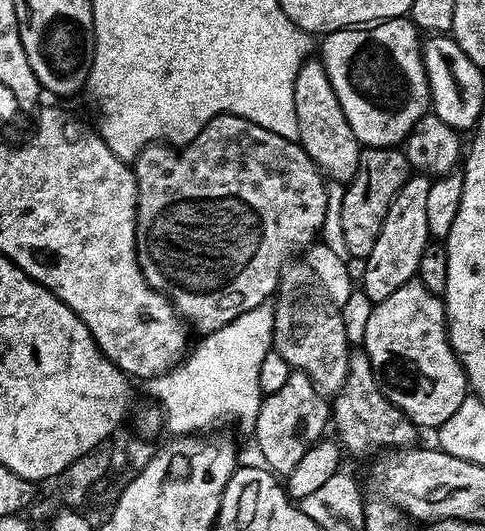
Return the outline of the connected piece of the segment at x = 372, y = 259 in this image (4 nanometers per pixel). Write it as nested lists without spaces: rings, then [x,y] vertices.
[[[426,174],[412,175],[393,198],[389,214],[385,214],[381,234],[377,234],[377,242],[373,242],[373,254],[369,254],[365,262],[365,276],[361,289],[371,302],[389,298],[393,290],[401,290],[401,286],[416,279],[421,266],[421,256],[432,239],[429,217],[425,215],[425,198],[429,195],[431,182],[432,177]]]

